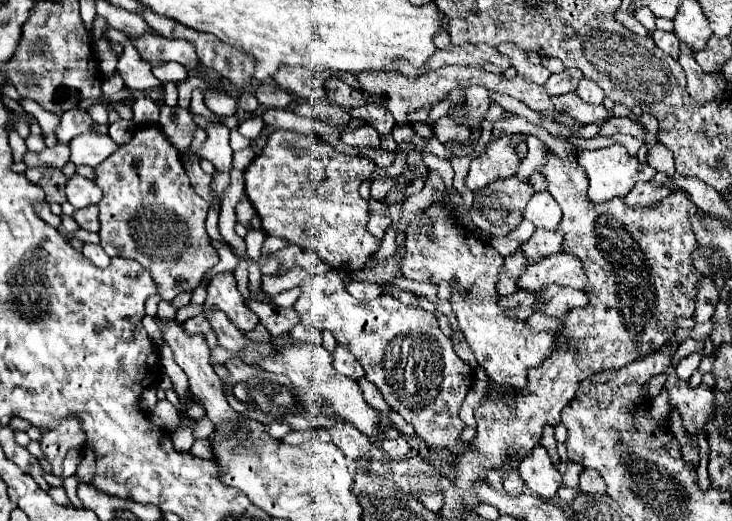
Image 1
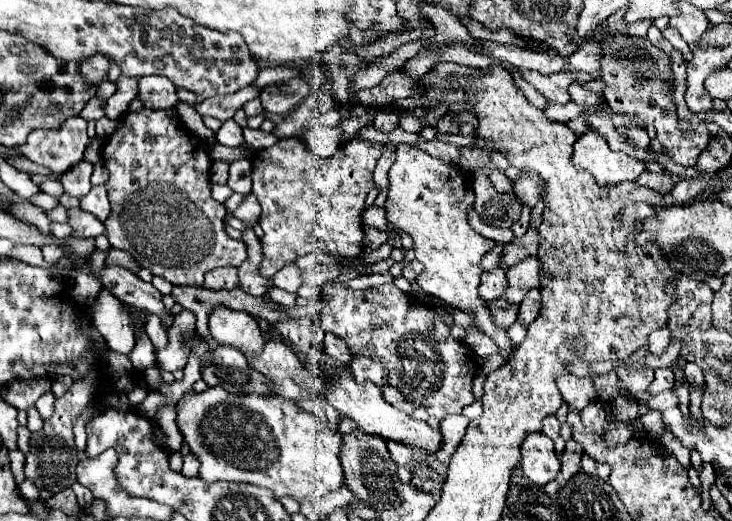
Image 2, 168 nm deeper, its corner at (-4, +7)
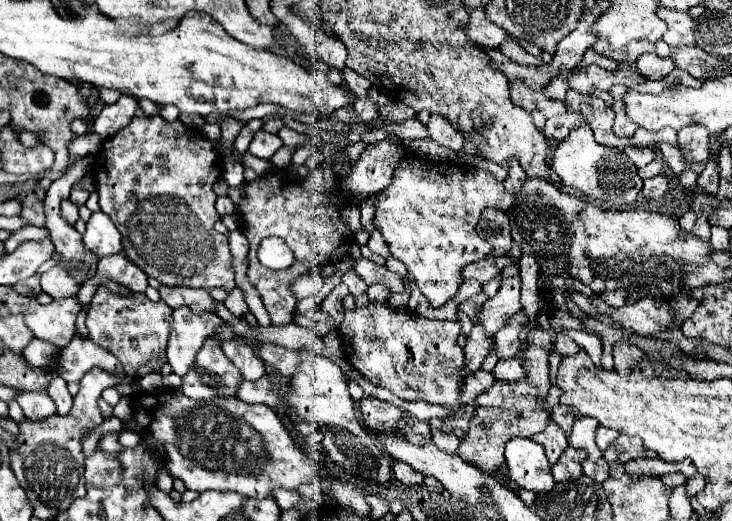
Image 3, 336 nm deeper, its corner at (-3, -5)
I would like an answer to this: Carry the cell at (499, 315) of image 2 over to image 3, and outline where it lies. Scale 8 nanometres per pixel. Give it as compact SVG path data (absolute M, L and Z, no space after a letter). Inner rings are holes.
M474 324L468 340L466 340L466 346L464 346L464 354L466 354L466 366L464 366L464 374L466 372L472 372L472 370L478 370L484 362L484 358L492 352L492 346L494 344L494 336L486 336L486 332L482 332L482 326L480 324Z

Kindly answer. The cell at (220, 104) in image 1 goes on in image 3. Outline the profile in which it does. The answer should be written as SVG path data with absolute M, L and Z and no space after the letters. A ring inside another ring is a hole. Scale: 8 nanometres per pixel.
M256 132L250 146L248 146L248 152L258 156L258 158L264 158L264 160L270 160L270 156L282 146L282 140L276 136L276 134L270 134L270 132Z

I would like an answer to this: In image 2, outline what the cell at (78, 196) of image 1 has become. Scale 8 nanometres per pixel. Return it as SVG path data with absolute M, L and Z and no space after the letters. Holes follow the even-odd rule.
M93 186L91 192L85 198L81 198L81 208L85 212L91 212L97 220L105 222L107 216L109 216L109 212L111 212L105 188L103 186Z

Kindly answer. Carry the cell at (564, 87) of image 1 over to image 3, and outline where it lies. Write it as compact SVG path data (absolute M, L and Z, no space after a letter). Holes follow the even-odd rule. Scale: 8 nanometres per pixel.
M654 52L642 54L634 66L636 70L640 70L638 74L648 80L662 80L674 70L674 62L670 58L658 58Z

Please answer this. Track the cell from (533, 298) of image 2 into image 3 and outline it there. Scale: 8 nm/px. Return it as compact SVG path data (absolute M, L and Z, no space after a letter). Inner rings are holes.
M518 312L516 316L512 316L508 320L508 324L494 334L496 338L496 346L494 352L498 354L498 358L514 358L522 352L522 340L520 340L520 332L522 328L528 324L528 316L524 312Z

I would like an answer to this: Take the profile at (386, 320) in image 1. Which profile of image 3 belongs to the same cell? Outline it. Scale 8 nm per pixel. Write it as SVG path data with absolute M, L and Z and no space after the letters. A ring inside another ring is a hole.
M386 302L368 304L364 308L346 310L340 324L348 362L372 384L388 388L402 400L424 400L448 408L450 418L464 418L460 404L460 382L464 352L456 344L460 324L450 320L428 320L406 310L392 310Z

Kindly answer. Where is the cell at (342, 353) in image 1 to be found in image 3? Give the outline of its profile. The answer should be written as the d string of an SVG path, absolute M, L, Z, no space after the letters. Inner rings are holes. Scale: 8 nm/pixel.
M364 396L360 400L360 412L364 418L366 428L376 428L376 424L388 424L388 428L396 428L400 420L400 408L396 408L390 402L382 402L372 396Z

